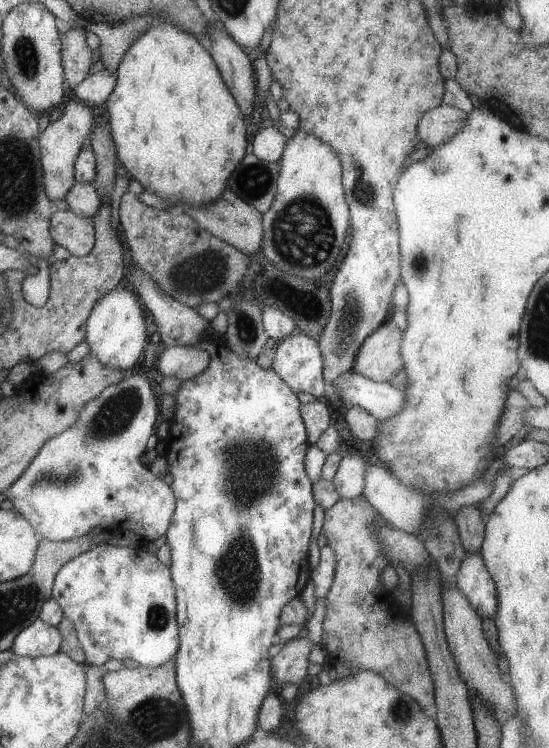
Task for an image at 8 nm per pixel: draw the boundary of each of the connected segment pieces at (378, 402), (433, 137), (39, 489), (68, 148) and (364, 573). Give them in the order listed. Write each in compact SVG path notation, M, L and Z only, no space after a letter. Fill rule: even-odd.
M357 373L348 378L338 376L333 385L346 410L362 406L378 421L396 416L408 402L404 390L394 388L389 382L374 381Z
M439 104L424 113L418 122L416 136L419 141L436 147L444 144L444 140L450 140L464 124L468 115L459 108L449 104Z
M137 372L125 375L121 382L108 386L96 398L84 404L76 420L64 432L48 439L22 476L3 493L14 510L24 515L34 530L53 541L67 541L88 534L95 527L113 534L134 532L143 544L166 535L175 510L171 486L154 476L142 462L147 443L160 421L160 401L154 396L152 384Z
M73 96L60 120L52 122L41 133L39 146L41 152L41 165L43 166L43 183L46 194L54 204L55 200L62 200L67 192L75 185L75 162L78 153L82 150L85 138L90 136L94 123L97 121L92 116L93 106L77 101Z
M361 493L355 498L340 498L334 506L325 511L323 533L334 550L336 565L334 579L325 596L326 614L324 615L321 644L328 652L327 668L336 677L349 677L362 671L372 671L382 675L400 692L414 699L430 716L436 713L433 678L425 646L417 628L409 619L394 591L384 588L380 575L389 565L386 554L382 552L382 542L378 540L378 526L384 526L385 519L376 511L366 496Z

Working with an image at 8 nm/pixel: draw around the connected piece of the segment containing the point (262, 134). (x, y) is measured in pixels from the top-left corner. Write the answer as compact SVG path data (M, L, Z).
M273 126L259 128L250 141L249 152L262 161L279 163L288 144L288 137L288 132L277 130Z

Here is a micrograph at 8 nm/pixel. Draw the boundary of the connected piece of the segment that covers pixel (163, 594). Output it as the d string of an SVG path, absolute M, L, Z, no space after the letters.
M103 543L69 560L58 571L52 597L62 607L76 629L78 640L90 665L103 666L110 658L134 660L145 667L157 667L179 651L179 626L174 582L168 566L148 549L111 546Z

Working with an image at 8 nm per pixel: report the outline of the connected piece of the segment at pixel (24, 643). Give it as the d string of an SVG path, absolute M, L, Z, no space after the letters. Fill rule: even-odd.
M38 618L18 633L11 649L14 655L45 657L57 653L61 649L62 641L63 636L58 627L50 626Z

